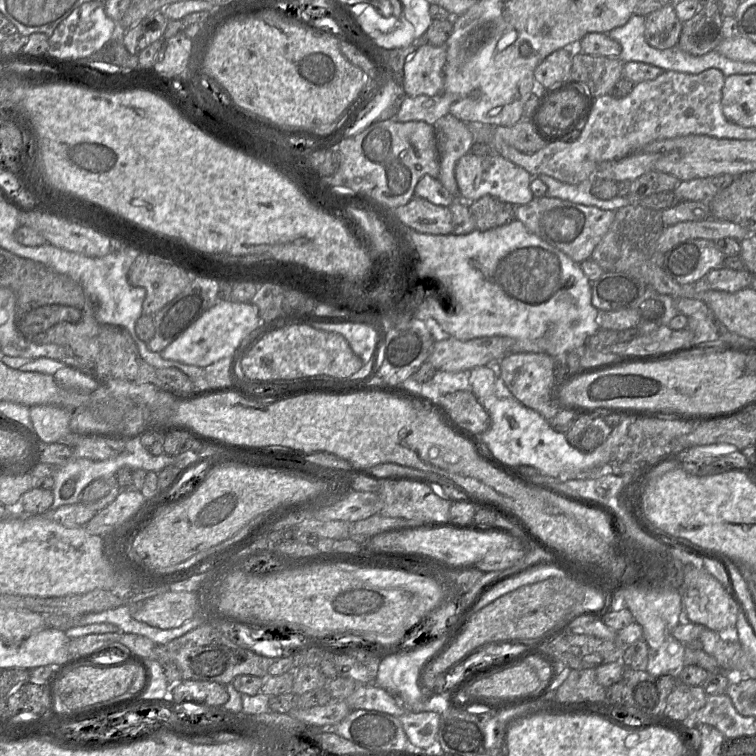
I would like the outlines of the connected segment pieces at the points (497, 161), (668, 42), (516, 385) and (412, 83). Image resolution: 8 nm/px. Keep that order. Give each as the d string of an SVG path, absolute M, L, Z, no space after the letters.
M469 152L462 156L455 166L455 179L460 196L472 202L484 195L491 195L513 205L527 204L534 198L530 190L532 177L525 169L501 155L477 156Z
M673 3L668 4L645 16L644 37L646 42L656 49L668 49L677 46L682 29Z
M512 353L499 361L499 376L510 394L524 406L551 420L558 413L548 397L554 377L555 358L545 353Z
M422 45L404 65L403 88L407 96L435 96L444 92L446 46Z

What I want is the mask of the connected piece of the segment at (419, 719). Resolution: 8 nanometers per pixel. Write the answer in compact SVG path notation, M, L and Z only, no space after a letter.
M406 712L398 718L409 741L413 745L423 748L425 753L445 755L438 743L438 728L440 726L441 714L437 712Z

